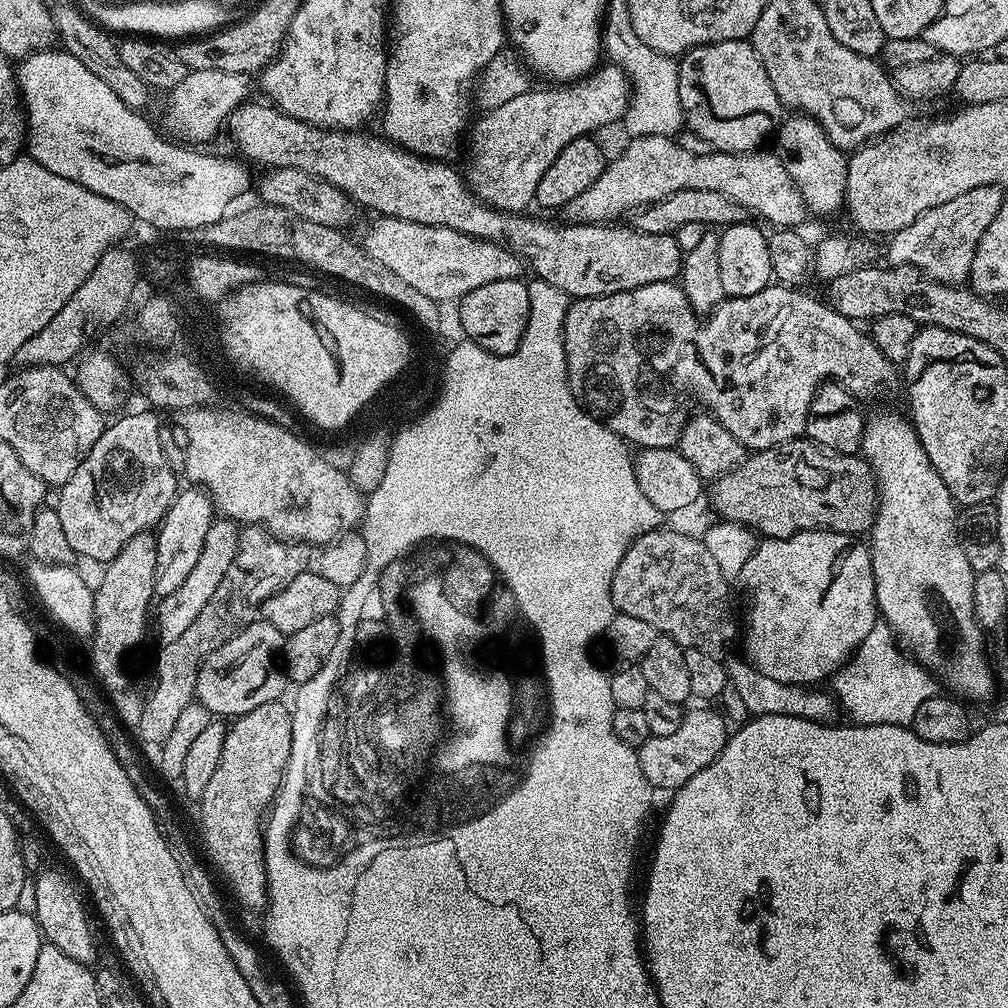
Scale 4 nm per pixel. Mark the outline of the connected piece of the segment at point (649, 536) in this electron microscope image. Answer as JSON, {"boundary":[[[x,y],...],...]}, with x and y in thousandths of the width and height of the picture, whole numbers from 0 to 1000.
{"boundary":[[[656,522],[649,528],[639,528],[632,532],[627,540],[621,546],[621,550],[617,550],[617,558],[613,558],[613,565],[609,567],[609,577],[607,578],[607,602],[611,607],[617,609],[625,609],[625,613],[637,613],[637,617],[645,617],[645,621],[649,621],[655,631],[664,631],[669,637],[673,637],[675,642],[688,643],[688,645],[696,645],[696,649],[704,649],[705,651],[714,651],[726,639],[726,634],[732,631],[732,615],[730,619],[730,607],[726,604],[726,591],[722,588],[724,577],[716,569],[712,563],[712,558],[708,558],[707,551],[701,546],[697,535],[682,532],[679,528],[662,528],[662,523]]]}

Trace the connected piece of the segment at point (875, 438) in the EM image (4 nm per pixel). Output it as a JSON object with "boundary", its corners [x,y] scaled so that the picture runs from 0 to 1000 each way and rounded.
{"boundary":[[[869,409],[865,413],[864,410],[857,422],[857,438],[853,439],[853,448],[855,449],[855,455],[865,463],[865,471],[869,474],[869,516],[863,525],[863,533],[865,532],[863,547],[865,549],[867,577],[869,578],[869,602],[876,618],[884,621],[885,626],[895,636],[896,642],[900,644],[905,654],[920,663],[929,672],[930,676],[937,678],[938,675],[945,683],[943,686],[949,691],[955,692],[957,695],[978,693],[984,687],[984,679],[986,683],[986,663],[983,658],[980,660],[980,655],[976,652],[975,645],[972,644],[976,639],[978,627],[977,624],[972,622],[972,618],[968,616],[968,607],[964,604],[966,601],[965,587],[968,568],[964,566],[962,558],[958,558],[958,550],[954,546],[952,536],[948,533],[948,513],[950,511],[948,497],[944,495],[942,486],[938,486],[938,478],[935,478],[933,471],[925,465],[923,454],[911,435],[909,426],[905,424],[904,416],[900,412],[892,413],[889,409]]]}

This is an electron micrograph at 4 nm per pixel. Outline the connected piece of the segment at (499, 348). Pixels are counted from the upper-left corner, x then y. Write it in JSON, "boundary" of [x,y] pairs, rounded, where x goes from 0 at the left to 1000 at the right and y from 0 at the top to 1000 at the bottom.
{"boundary":[[[516,276],[482,280],[482,284],[474,284],[474,288],[462,291],[454,299],[454,306],[459,332],[474,344],[481,345],[483,349],[501,353],[514,347],[522,331],[526,315],[526,292],[523,281]]]}

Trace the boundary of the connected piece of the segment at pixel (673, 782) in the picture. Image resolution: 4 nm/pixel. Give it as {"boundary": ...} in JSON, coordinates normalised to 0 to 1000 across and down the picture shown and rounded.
{"boundary":[[[690,701],[694,702],[688,703],[688,706],[680,705],[677,720],[673,720],[673,724],[669,724],[669,728],[646,729],[633,744],[637,768],[641,768],[648,783],[670,784],[675,782],[685,772],[688,772],[688,768],[692,768],[692,764],[704,760],[704,756],[708,756],[708,752],[712,752],[712,748],[717,744],[718,737],[721,736],[724,729],[724,722],[719,711],[713,705],[710,707],[706,703],[709,701]]]}

